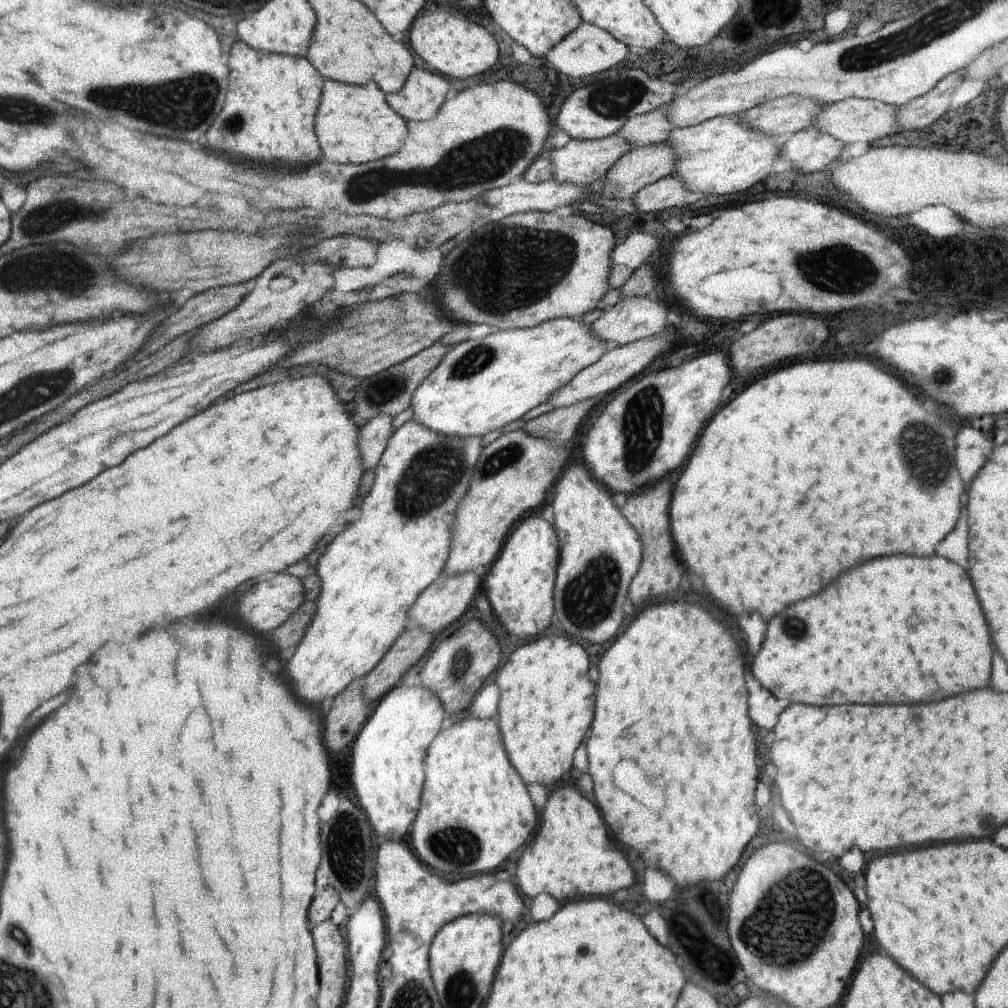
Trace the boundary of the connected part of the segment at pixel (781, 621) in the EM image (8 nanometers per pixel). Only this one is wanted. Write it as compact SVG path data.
M890 556L890 558L878 558L864 562L860 570L854 570L848 574L852 584L846 584L846 574L838 578L838 582L830 584L830 590L826 588L820 596L808 598L804 602L798 602L790 606L790 610L784 610L778 618L772 618L768 622L768 632L760 652L754 657L752 674L754 678L766 690L769 690L776 698L802 702L802 704L816 704L816 706L828 706L828 704L908 704L908 702L932 702L932 700L944 700L954 694L962 694L968 690L988 688L990 686L990 670L992 662L992 646L990 646L989 626L986 626L984 614L980 610L976 592L972 588L972 582L968 578L968 572L962 570L958 564L946 560L944 557L914 558L914 556Z

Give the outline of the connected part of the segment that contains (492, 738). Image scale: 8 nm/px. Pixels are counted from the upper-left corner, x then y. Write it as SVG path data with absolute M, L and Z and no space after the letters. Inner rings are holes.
M466 718L439 732L427 748L422 804L412 824L410 840L422 862L440 872L456 872L452 878L462 877L462 874L466 876L470 872L488 873L498 868L506 862L510 852L529 841L538 822L536 808L530 802L526 784L508 760L497 722L497 718Z

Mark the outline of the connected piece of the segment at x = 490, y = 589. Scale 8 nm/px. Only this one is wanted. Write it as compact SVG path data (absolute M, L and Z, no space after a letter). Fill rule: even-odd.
M534 512L518 522L492 562L482 588L500 625L509 635L513 634L520 640L537 639L552 624L558 552L558 539L553 526L540 516L540 512Z

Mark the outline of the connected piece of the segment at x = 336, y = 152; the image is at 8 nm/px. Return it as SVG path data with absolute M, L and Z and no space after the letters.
M326 80L326 98L322 98L322 114L318 114L318 138L322 138L322 157L333 163L353 165L379 161L400 150L407 135L407 122L394 112L386 102L386 95L374 81L362 86L348 86L334 80Z

